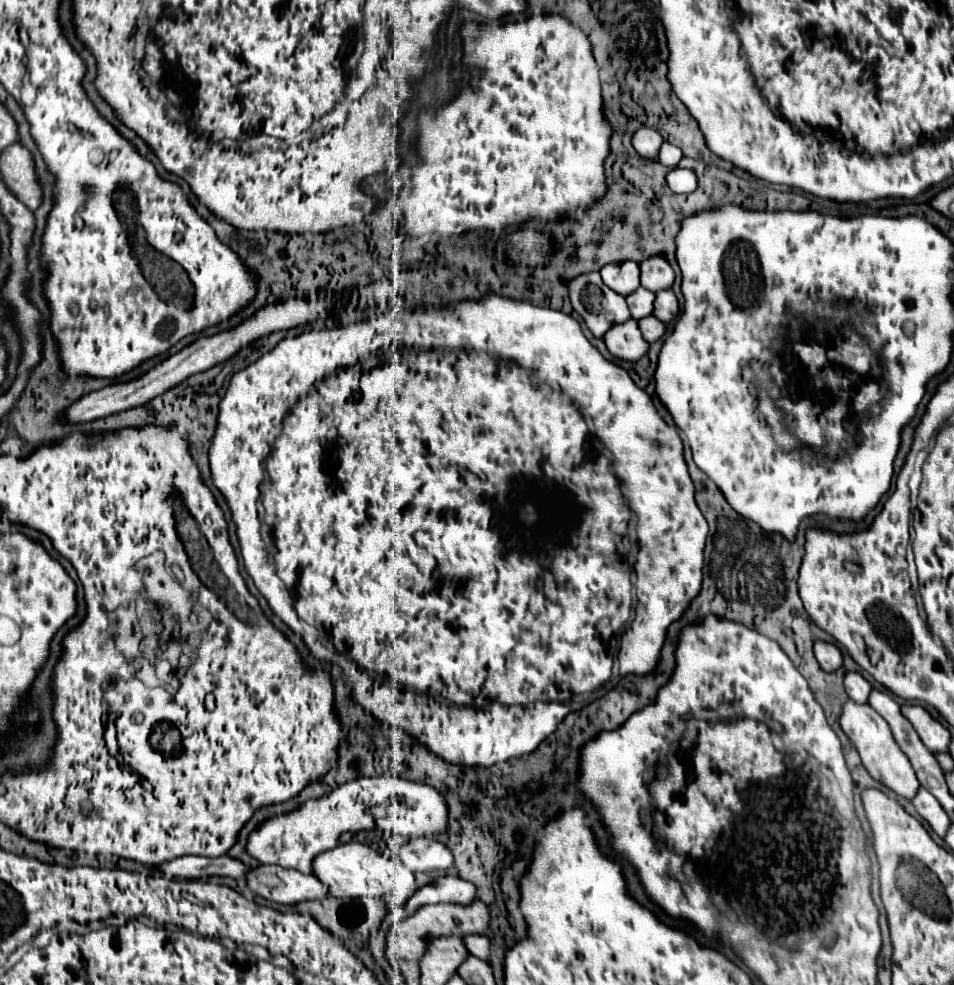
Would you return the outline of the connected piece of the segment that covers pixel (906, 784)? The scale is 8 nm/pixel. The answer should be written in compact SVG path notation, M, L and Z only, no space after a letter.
M847 700L843 704L839 724L841 724L841 730L849 736L855 750L859 752L861 762L865 770L871 774L871 778L875 778L877 782L881 782L883 786L891 788L895 794L907 800L911 800L917 794L919 780L915 778L915 772L909 760L905 760L905 754L897 748L897 742L893 740L893 734L889 732L889 726L885 724L885 720L881 720L881 716L877 716L877 712L873 712L873 708L869 708L867 704L855 704L853 700Z

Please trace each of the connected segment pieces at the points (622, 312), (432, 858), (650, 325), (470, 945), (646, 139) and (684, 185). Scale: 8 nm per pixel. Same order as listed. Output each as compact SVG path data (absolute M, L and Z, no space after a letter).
M587 272L569 280L569 300L573 310L597 338L601 338L613 324L631 318L625 298L605 286L599 272Z
M425 836L409 840L399 850L395 850L395 846L391 844L389 856L391 858L397 856L403 864L409 864L409 868L421 870L421 872L435 870L435 868L447 870L453 866L453 854L447 850L447 846Z
M647 316L647 318L641 318L639 320L639 330L643 334L643 338L653 344L655 340L659 340L665 332L665 324L661 324L661 320L657 320L655 316Z
M463 936L463 944L467 948L469 954L481 958L481 960L487 960L489 956L489 938L485 936Z
M639 128L633 134L633 148L637 150L639 156L647 158L647 160L655 160L657 152L661 148L663 140L659 132L653 132L653 128Z
M673 168L667 174L667 186L675 194L689 194L697 188L697 176L693 170L683 170L683 168Z

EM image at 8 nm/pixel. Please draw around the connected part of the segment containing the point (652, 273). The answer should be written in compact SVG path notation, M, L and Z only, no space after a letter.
M659 256L647 258L639 266L641 266L641 286L643 288L647 288L651 292L671 288L675 274L673 274L673 268L663 258L659 258Z

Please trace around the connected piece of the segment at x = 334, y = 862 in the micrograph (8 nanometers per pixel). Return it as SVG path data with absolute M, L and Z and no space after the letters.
M349 842L339 844L333 850L321 852L311 862L313 876L321 880L327 886L327 894L333 898L363 898L363 896L385 896L389 892L395 892L397 906L401 906L409 894L415 892L415 876L411 870L407 870L399 860L389 860L385 854L373 852L373 848Z

